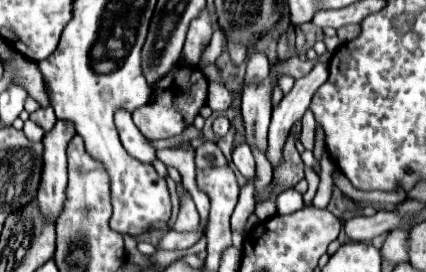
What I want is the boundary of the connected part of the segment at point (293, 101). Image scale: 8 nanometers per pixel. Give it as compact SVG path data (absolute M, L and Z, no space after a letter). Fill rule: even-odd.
M316 64L304 78L294 82L294 88L290 90L290 94L286 94L282 98L282 102L272 110L272 122L270 122L270 132L268 132L268 150L266 150L266 158L272 164L272 168L280 166L282 148L290 134L290 128L294 126L294 122L298 122L304 116L314 92L326 80L328 80L328 66Z

